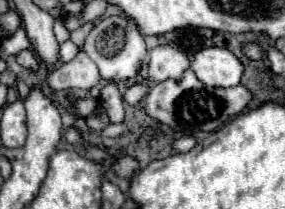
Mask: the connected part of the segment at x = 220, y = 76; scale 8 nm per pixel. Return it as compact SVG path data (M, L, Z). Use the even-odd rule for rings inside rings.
M204 48L200 50L192 66L198 80L210 88L230 88L238 86L242 78L240 60L226 48Z

